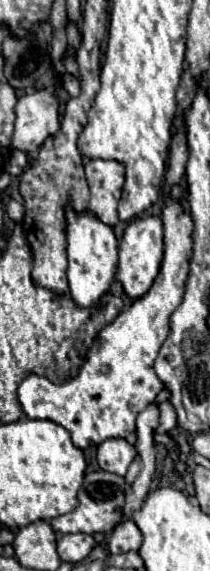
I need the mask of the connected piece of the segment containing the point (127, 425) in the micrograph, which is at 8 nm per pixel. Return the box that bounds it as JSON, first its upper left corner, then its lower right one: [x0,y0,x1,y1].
[18,182,194,450]

